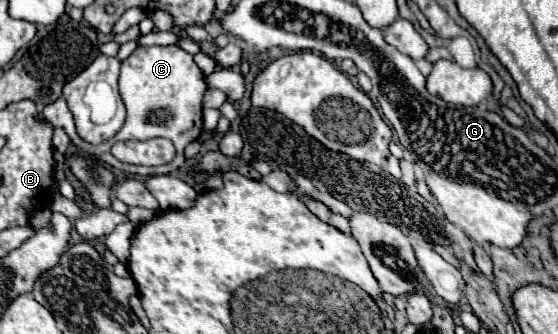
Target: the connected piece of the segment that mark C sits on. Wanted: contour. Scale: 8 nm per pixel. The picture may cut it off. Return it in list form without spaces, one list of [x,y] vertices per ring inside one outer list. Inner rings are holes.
[[[153,45],[153,47],[139,47],[121,65],[119,93],[121,93],[121,99],[123,99],[123,103],[127,107],[127,121],[113,139],[109,139],[105,143],[99,143],[99,145],[85,143],[75,131],[75,121],[73,121],[73,115],[71,115],[69,107],[61,107],[61,99],[47,105],[43,109],[43,113],[45,113],[45,117],[47,117],[47,121],[51,125],[63,127],[67,131],[67,135],[71,137],[71,141],[79,149],[83,149],[83,151],[87,151],[91,155],[97,155],[99,159],[103,159],[105,163],[109,163],[109,165],[113,165],[117,169],[123,169],[127,173],[137,173],[137,175],[169,175],[169,173],[177,171],[185,163],[183,149],[191,141],[195,141],[203,131],[203,95],[205,95],[205,91],[207,91],[207,81],[205,81],[203,71],[193,61],[193,55],[189,55],[187,51],[183,51],[177,45],[173,45],[173,47]],[[161,109],[171,113],[171,119],[167,119],[165,125],[155,125],[155,123],[145,121],[145,117],[149,113],[161,111]],[[153,137],[165,137],[175,145],[177,153],[175,153],[173,161],[169,161],[165,165],[157,165],[157,167],[141,167],[141,165],[121,163],[111,155],[111,147],[117,141],[147,141],[147,139],[153,139]]]

